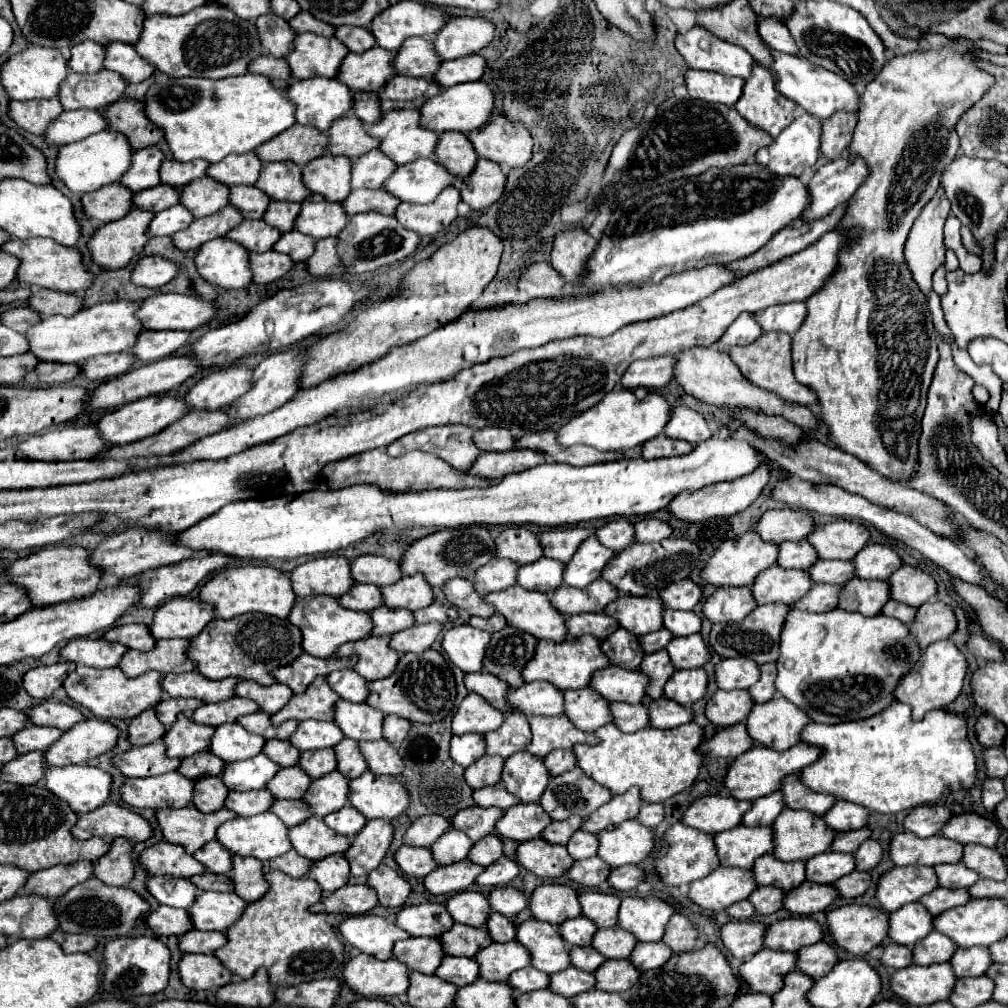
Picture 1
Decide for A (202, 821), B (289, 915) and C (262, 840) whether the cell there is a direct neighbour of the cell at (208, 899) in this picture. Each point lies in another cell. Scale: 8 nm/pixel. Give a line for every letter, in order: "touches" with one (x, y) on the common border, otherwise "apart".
A: apart
B: touches (237, 919)
C: apart

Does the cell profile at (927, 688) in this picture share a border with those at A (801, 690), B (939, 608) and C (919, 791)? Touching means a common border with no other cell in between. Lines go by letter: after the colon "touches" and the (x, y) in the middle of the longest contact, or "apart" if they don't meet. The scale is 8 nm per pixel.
A: touches (904, 674)
B: touches (934, 642)
C: touches (910, 710)

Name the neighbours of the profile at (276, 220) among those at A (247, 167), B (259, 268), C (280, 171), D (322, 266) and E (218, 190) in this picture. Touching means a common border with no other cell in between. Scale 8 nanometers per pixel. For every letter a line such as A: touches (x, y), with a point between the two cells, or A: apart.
A: apart
B: apart
C: touches (285, 200)
D: apart
E: apart

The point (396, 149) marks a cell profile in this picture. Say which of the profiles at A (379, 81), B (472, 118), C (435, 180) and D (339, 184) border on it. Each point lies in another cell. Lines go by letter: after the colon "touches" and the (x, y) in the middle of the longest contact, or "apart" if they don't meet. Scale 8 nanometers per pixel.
A: apart
B: touches (422, 125)
C: touches (415, 160)
D: apart

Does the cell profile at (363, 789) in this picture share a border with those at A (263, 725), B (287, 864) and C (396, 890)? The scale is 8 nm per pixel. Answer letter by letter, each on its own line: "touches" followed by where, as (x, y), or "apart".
A: apart
B: apart
C: apart

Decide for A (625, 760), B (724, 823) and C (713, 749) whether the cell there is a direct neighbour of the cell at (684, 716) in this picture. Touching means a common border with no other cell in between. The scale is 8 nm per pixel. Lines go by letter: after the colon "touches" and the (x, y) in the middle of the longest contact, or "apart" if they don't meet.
A: touches (670, 728)
B: apart
C: apart

